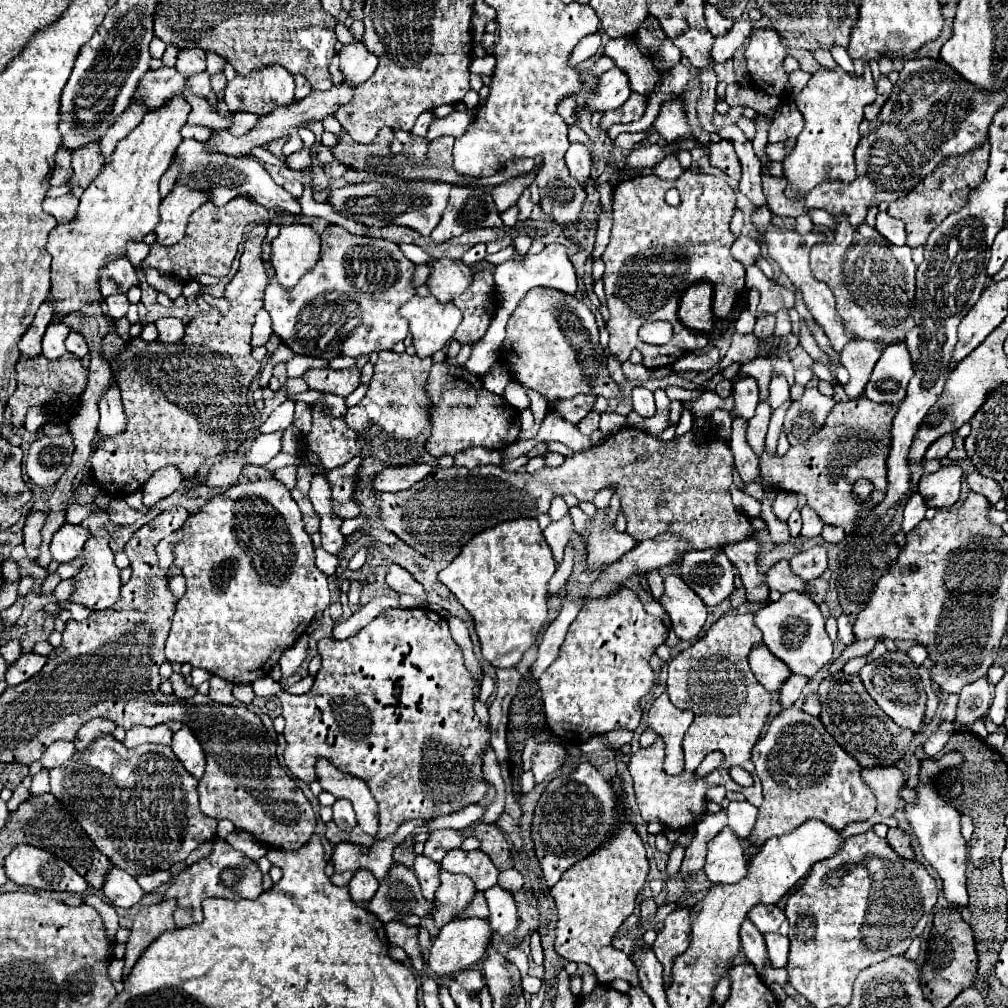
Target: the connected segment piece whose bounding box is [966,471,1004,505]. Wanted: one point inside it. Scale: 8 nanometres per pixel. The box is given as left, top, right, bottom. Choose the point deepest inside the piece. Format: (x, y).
(989, 488)

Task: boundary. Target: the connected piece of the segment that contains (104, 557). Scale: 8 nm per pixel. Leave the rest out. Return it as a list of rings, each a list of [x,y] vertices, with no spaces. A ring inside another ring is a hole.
[[[90,537],[84,545],[84,555],[86,565],[74,577],[76,591],[70,601],[92,611],[108,609],[120,595],[120,575],[114,565],[114,553],[110,551],[106,539]]]

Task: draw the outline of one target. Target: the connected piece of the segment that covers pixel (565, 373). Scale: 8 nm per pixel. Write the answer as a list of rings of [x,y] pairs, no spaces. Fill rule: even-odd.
[[[534,287],[532,291],[526,293],[526,297],[510,315],[506,331],[514,331],[514,355],[516,355],[514,365],[522,367],[522,377],[516,377],[516,383],[520,383],[526,389],[538,391],[540,395],[546,397],[548,403],[570,399],[578,393],[604,395],[608,399],[620,397],[620,387],[610,379],[606,369],[606,353],[598,341],[596,319],[592,311],[574,295],[564,295],[562,291],[546,287]]]

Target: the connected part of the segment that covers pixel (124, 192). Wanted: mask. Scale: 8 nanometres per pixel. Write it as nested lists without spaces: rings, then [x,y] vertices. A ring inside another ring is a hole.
[[[180,95],[160,109],[146,113],[128,139],[118,143],[112,153],[112,163],[104,167],[98,179],[84,191],[76,209],[76,219],[58,225],[48,235],[46,251],[52,255],[52,287],[46,301],[54,305],[52,321],[60,323],[62,317],[70,313],[82,315],[86,305],[102,305],[104,299],[98,281],[108,259],[126,255],[128,241],[142,241],[142,237],[152,233],[158,225],[158,183],[180,145],[180,129],[186,123],[188,113],[190,105]]]

